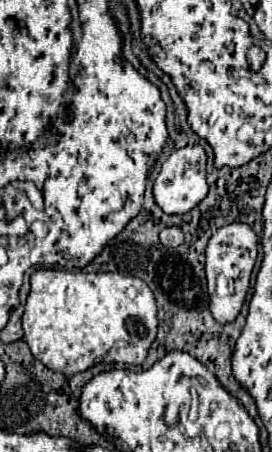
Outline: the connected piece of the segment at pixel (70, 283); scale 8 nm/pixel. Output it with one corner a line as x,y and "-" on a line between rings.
36,270
30,278
30,294
22,316
24,340
30,352
46,368
62,372
66,376
84,372
98,362
108,364
142,364
150,344
156,338
156,300
152,290
134,276
122,276
118,272
66,272
66,270

